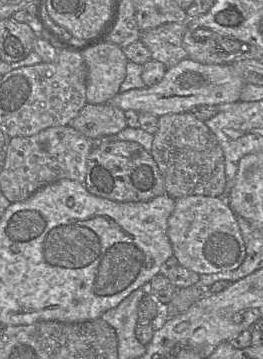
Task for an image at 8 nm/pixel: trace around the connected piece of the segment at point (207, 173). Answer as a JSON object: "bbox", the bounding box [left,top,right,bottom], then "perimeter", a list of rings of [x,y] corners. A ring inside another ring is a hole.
{"bbox":[150,111,226,197],"perimeter":[[[190,111],[159,117],[150,154],[163,177],[165,192],[170,197],[222,196],[226,185],[223,150],[206,123]]]}

